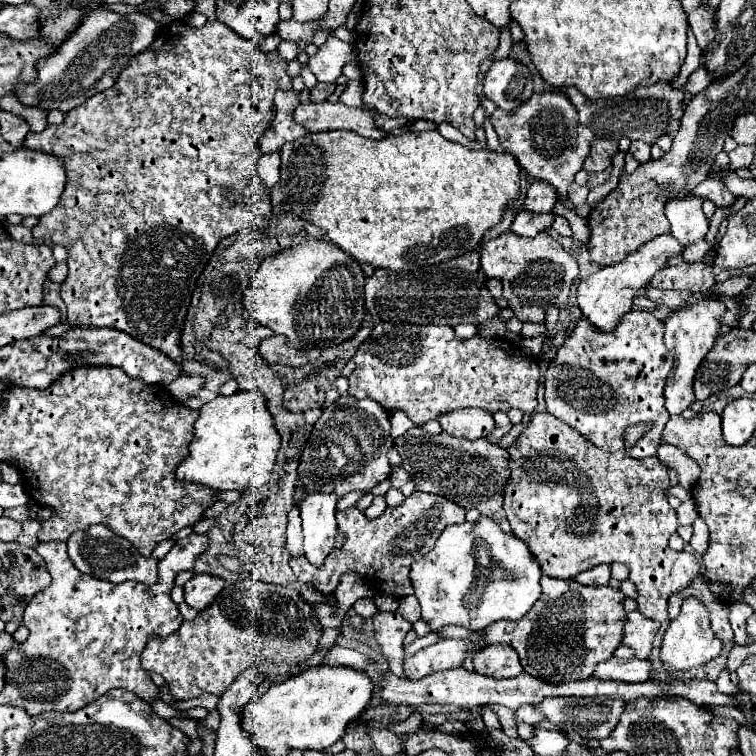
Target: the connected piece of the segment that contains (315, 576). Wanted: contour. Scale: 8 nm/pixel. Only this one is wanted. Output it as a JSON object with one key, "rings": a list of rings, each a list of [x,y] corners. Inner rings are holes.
{"rings":[[[415,490],[411,496],[405,498],[401,506],[385,508],[385,512],[375,520],[367,518],[357,508],[337,512],[339,534],[345,540],[343,546],[333,548],[333,552],[325,558],[321,568],[315,568],[311,562],[307,562],[303,554],[291,556],[289,566],[295,572],[299,582],[311,584],[325,596],[333,594],[333,590],[339,586],[339,580],[345,572],[357,572],[364,578],[373,580],[375,589],[403,598],[403,596],[413,594],[411,584],[409,584],[409,572],[411,572],[413,560],[421,558],[423,554],[427,554],[427,550],[431,550],[431,546],[435,544],[435,538],[441,534],[445,526],[461,524],[463,520],[465,520],[465,510],[457,506],[455,502],[439,494],[427,494],[427,492]],[[389,580],[391,583],[393,581],[391,586],[387,586]]]}

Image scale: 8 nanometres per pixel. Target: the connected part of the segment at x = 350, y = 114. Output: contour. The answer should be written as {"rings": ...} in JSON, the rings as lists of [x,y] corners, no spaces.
{"rings":[[[341,102],[301,104],[293,112],[293,120],[305,126],[309,132],[323,130],[353,130],[365,138],[383,138],[385,132],[373,126],[371,112],[367,108],[349,108]]]}

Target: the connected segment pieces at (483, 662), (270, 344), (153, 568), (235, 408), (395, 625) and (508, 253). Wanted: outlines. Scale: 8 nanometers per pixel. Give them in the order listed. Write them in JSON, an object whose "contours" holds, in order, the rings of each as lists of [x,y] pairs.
{"contours":[[[[491,644],[487,650],[479,652],[473,658],[475,672],[491,676],[491,678],[513,678],[523,672],[519,656],[511,646],[501,646],[501,644]]],[[[271,336],[265,338],[259,346],[261,356],[271,364],[285,364],[285,366],[305,366],[309,360],[303,356],[301,350],[289,346],[287,338],[283,336]]],[[[103,524],[89,526],[87,530],[75,530],[69,536],[67,546],[69,546],[69,558],[73,560],[73,564],[83,574],[95,576],[99,580],[109,580],[113,584],[127,582],[127,580],[143,582],[143,584],[155,584],[157,582],[157,560],[141,556],[135,550],[135,546],[131,546],[131,542],[111,534],[111,530]]],[[[239,390],[231,396],[217,396],[199,408],[195,438],[189,444],[189,456],[177,466],[175,476],[181,482],[195,482],[213,490],[243,490],[263,486],[275,466],[279,434],[265,406],[265,398],[255,390]]],[[[377,612],[373,616],[373,626],[375,626],[375,640],[381,646],[383,656],[389,660],[391,672],[395,676],[405,678],[403,672],[403,640],[407,632],[413,628],[411,622],[407,622],[401,614],[397,612]]],[[[503,232],[495,240],[483,244],[481,268],[485,276],[501,282],[503,298],[509,302],[515,318],[533,324],[545,320],[547,306],[561,308],[569,304],[571,288],[579,274],[575,258],[547,232],[539,232],[535,238],[519,238],[511,232]]]]}

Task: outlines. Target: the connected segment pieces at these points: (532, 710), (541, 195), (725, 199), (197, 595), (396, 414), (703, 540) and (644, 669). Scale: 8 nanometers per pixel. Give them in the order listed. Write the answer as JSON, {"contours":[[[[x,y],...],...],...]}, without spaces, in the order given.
{"contours":[[[[534,705],[521,706],[517,711],[515,711],[515,714],[518,719],[531,725],[536,725],[546,720],[546,717],[543,716]]],[[[535,180],[525,196],[525,210],[531,212],[553,212],[557,204],[557,190],[541,180]]],[[[707,176],[705,182],[699,184],[693,192],[701,198],[709,198],[717,206],[729,206],[735,200],[735,196],[729,192],[723,178],[719,178],[719,176]]],[[[195,574],[185,584],[185,602],[195,608],[203,610],[207,604],[213,602],[213,598],[225,588],[225,580],[213,574]]],[[[389,410],[389,420],[391,420],[391,436],[397,438],[405,434],[409,428],[413,428],[413,422],[403,410]]],[[[697,518],[695,522],[693,522],[693,538],[691,538],[691,548],[701,556],[703,552],[705,552],[705,548],[709,546],[709,530],[707,530],[707,524],[701,520],[701,518]]],[[[609,658],[605,662],[599,662],[591,674],[591,678],[597,680],[619,680],[619,682],[645,682],[649,678],[651,664],[649,660],[637,660],[637,658]]]]}

